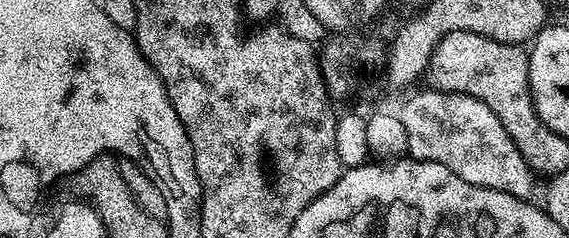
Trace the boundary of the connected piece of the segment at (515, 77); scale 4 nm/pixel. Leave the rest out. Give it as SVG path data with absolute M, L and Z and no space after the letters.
M453 31L437 43L431 56L429 77L435 80L432 81L434 88L443 93L464 93L485 103L485 107L501 119L501 127L519 137L525 131L533 131L533 119L539 118L531 89L525 89L525 58L528 56L521 55L517 45L501 47L501 41L494 41L492 37L469 31Z

